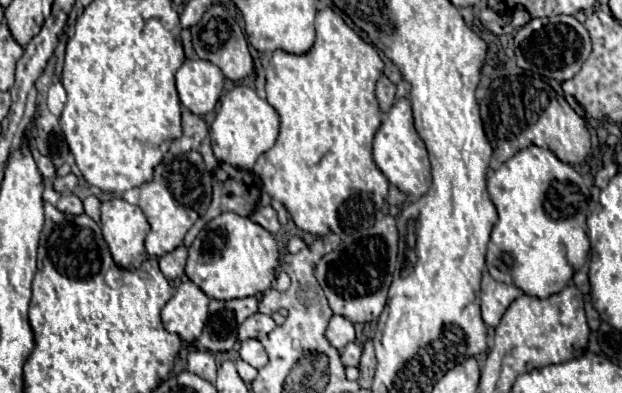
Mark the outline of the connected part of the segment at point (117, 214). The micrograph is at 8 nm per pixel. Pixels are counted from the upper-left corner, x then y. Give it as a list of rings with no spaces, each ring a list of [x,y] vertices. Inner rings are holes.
[[[124,198],[102,202],[102,236],[120,268],[136,270],[144,262],[144,238],[150,230],[142,210]]]

